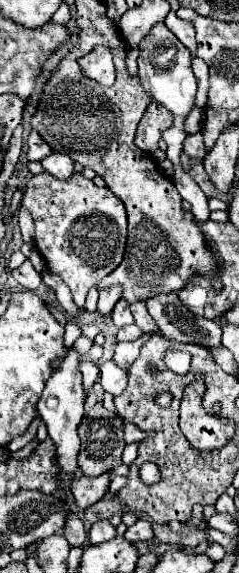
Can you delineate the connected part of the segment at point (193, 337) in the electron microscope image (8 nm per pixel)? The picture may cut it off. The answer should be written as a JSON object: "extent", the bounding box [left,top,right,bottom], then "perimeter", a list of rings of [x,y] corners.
{"extent":[147,294,221,350],"perimeter":[[[157,294],[147,300],[147,308],[167,340],[199,344],[207,350],[221,348],[221,322],[197,318],[181,304],[177,294]]]}

